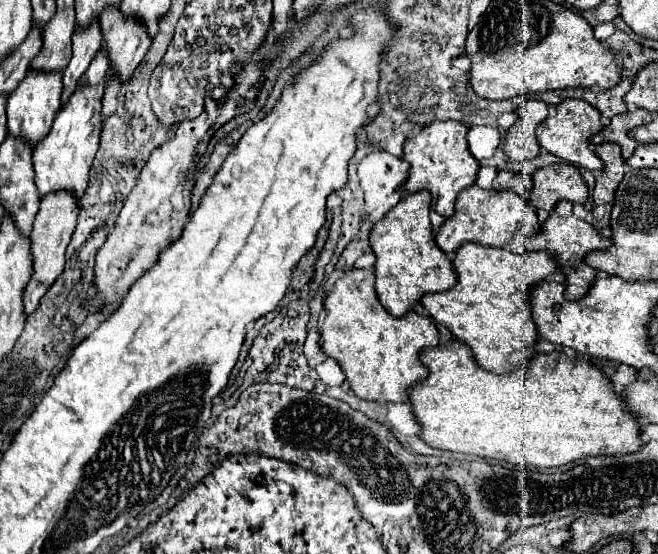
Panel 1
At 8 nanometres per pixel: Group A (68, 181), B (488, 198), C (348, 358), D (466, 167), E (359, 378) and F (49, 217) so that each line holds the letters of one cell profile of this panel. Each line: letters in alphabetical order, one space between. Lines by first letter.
A
B
C E
D
F

